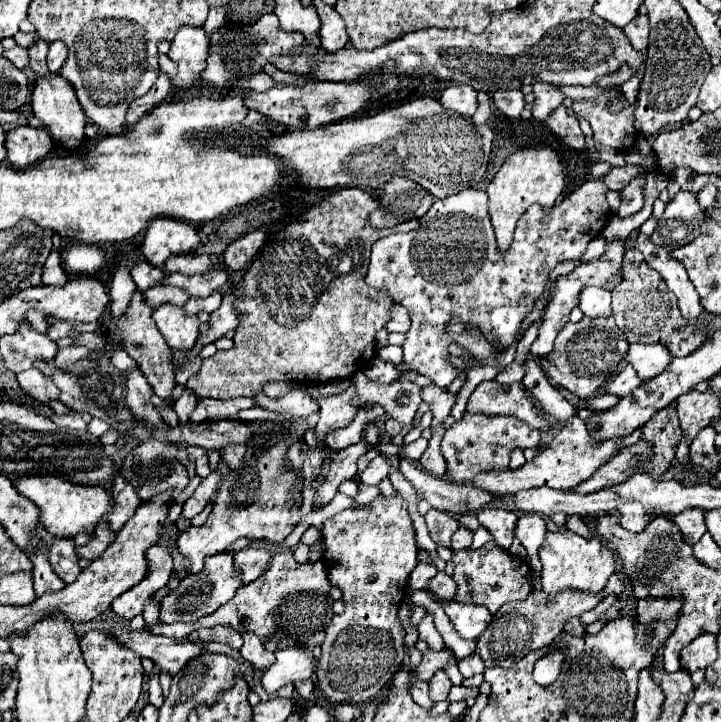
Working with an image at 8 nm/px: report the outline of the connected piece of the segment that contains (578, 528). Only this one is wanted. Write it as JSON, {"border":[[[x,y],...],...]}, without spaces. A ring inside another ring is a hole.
{"border":[[[569,515],[567,521],[565,521],[565,527],[577,535],[583,535],[583,537],[593,537],[593,533],[587,529],[587,525],[583,523],[583,519],[579,515]]]}

